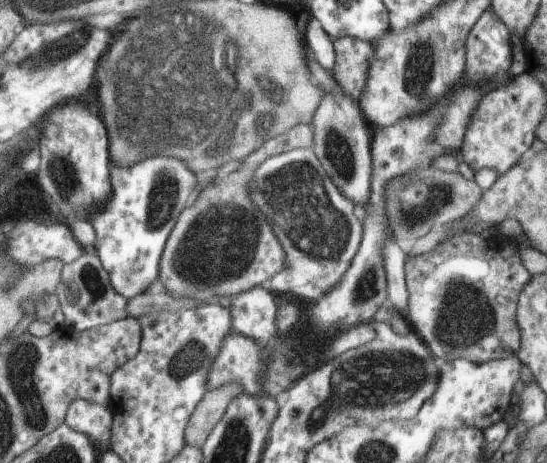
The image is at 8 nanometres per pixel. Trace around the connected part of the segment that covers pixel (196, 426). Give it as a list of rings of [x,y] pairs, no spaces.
[[[229,384],[207,392],[187,426],[187,445],[203,447],[213,428],[223,419],[230,403],[241,392],[243,389],[239,384]]]

